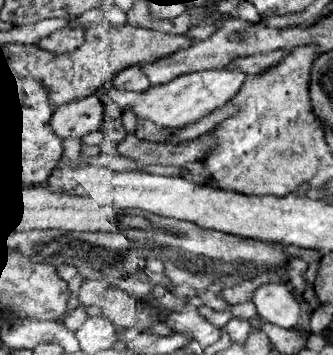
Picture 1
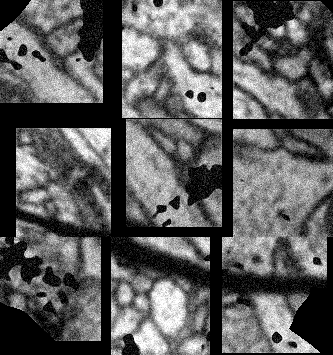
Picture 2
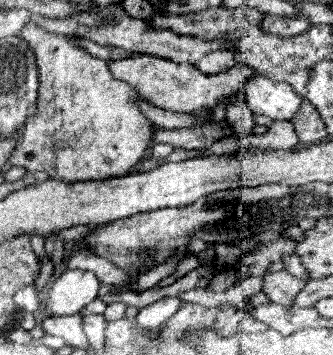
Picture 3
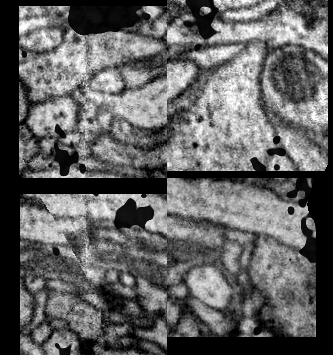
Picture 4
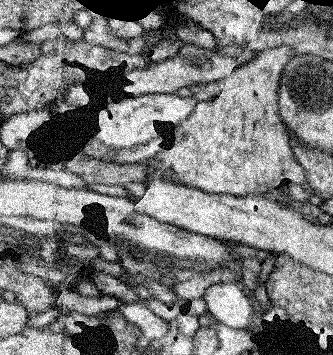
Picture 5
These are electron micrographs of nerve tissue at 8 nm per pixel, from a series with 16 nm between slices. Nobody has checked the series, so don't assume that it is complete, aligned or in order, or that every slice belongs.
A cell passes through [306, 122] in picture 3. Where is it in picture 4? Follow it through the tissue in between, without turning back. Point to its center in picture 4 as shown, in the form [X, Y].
[24, 146]

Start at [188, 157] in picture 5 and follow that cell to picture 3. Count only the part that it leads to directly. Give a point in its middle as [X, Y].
[87, 127]

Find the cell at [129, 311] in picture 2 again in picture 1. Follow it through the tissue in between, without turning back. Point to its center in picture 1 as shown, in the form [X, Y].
[259, 344]

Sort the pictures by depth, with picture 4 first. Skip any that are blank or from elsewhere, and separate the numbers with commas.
4, 1, 5, 2, 3

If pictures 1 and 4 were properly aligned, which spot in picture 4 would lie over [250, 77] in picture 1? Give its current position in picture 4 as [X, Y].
[202, 70]

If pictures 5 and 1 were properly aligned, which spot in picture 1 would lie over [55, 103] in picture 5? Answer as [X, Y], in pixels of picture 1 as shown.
[104, 88]

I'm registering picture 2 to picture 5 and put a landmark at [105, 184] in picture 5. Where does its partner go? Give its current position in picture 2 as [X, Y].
[163, 131]

